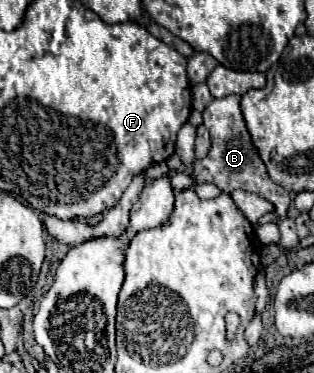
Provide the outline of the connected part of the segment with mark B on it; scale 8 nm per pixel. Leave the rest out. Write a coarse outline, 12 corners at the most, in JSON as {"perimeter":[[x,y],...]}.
{"perimeter":[[239,95],[203,111],[211,133],[197,185],[257,193],[287,213],[289,193],[271,181],[253,147]]}

